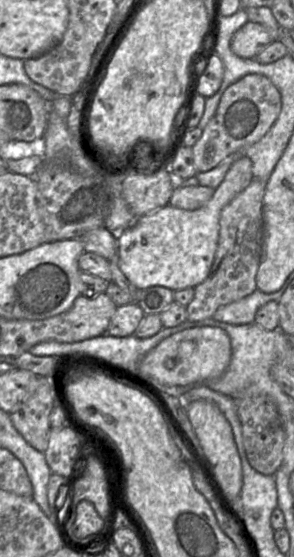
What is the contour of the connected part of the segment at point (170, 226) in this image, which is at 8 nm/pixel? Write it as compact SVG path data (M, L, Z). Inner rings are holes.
M242 157L229 168L212 198L201 208L184 210L170 204L138 217L135 224L117 234L118 266L139 289L162 286L172 291L201 284L212 268L219 239L222 209L252 181L253 163Z

